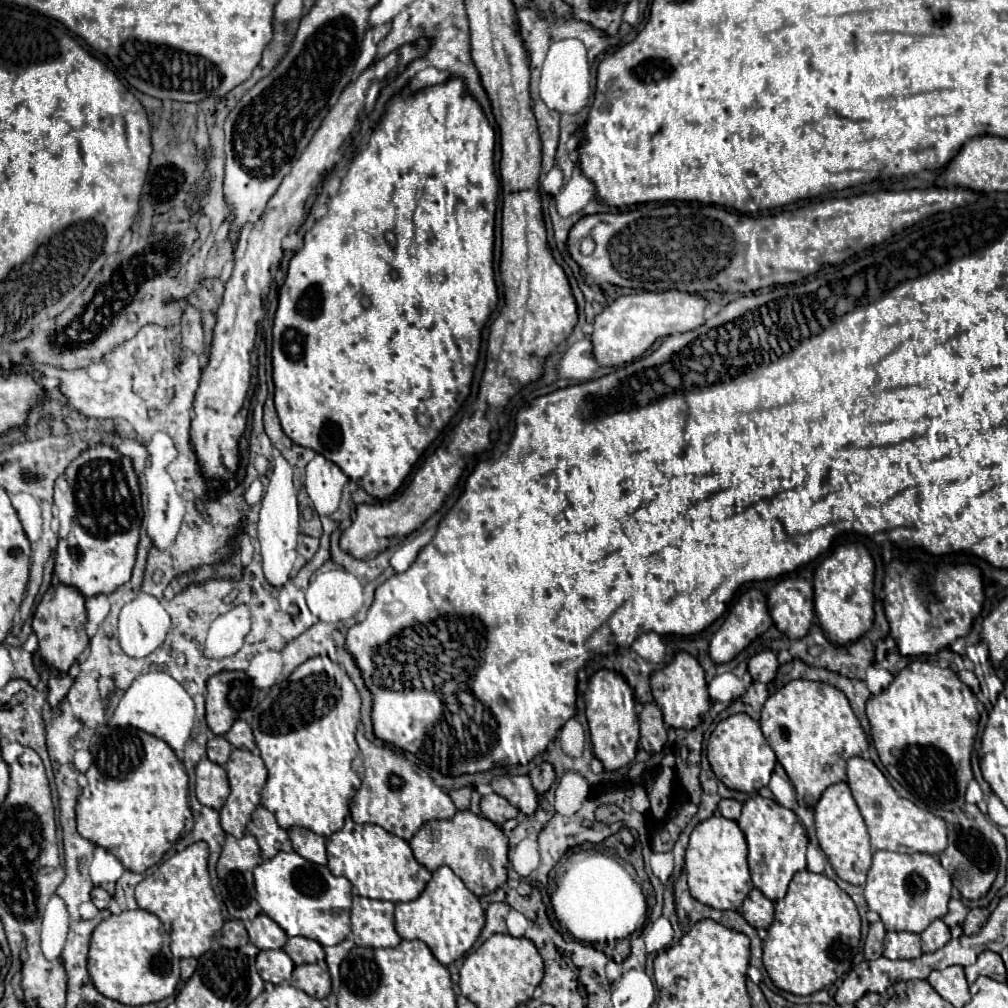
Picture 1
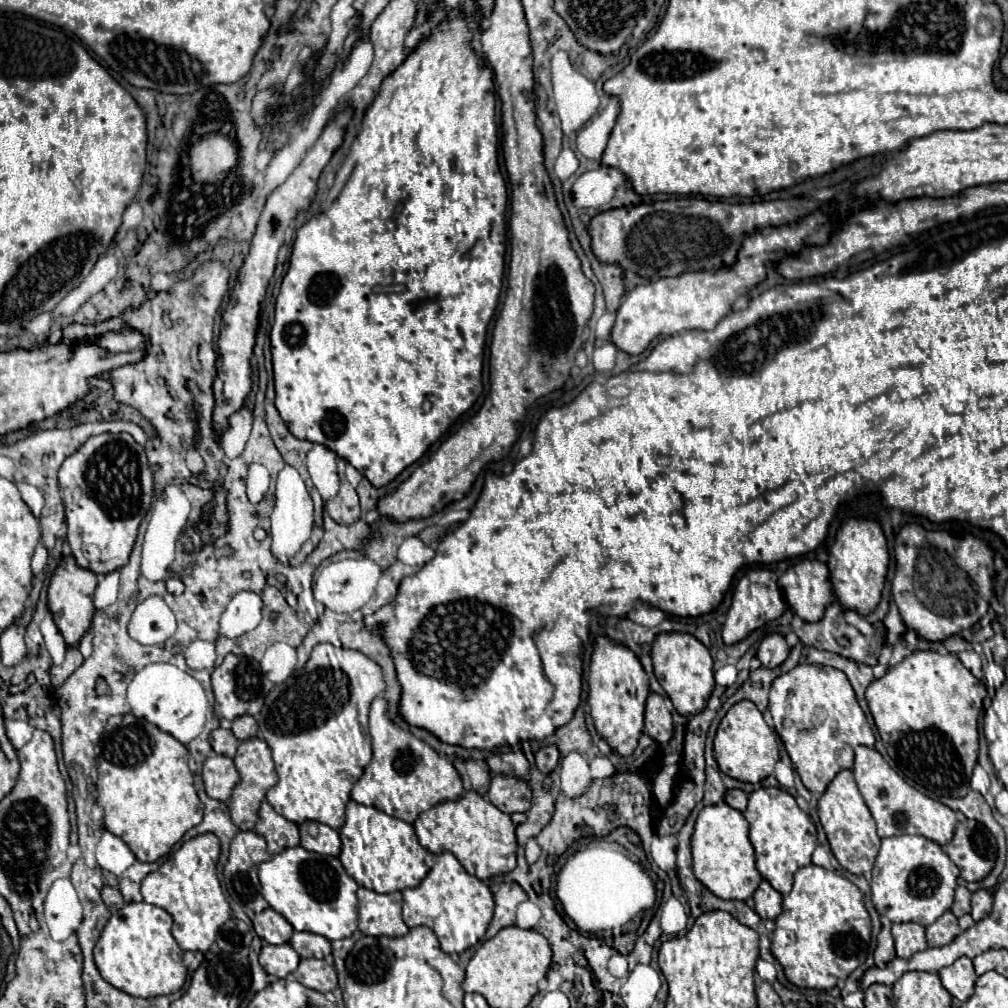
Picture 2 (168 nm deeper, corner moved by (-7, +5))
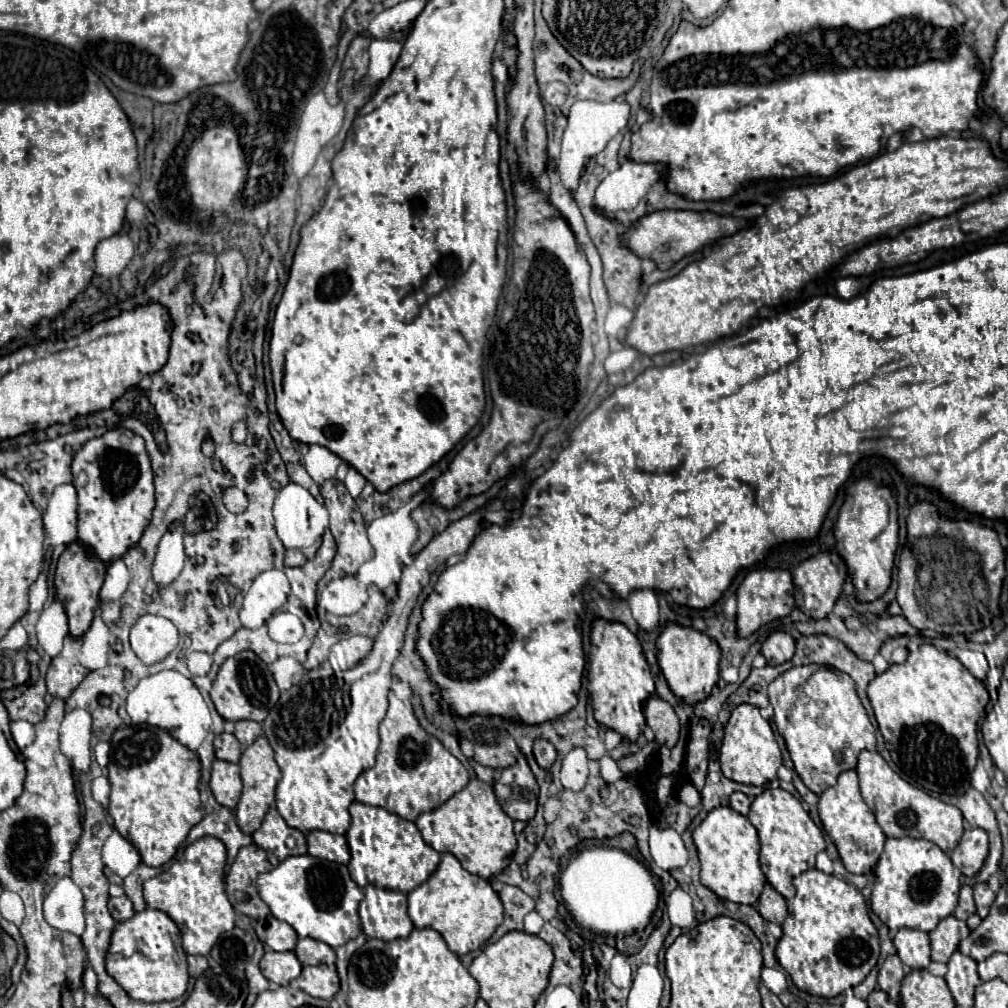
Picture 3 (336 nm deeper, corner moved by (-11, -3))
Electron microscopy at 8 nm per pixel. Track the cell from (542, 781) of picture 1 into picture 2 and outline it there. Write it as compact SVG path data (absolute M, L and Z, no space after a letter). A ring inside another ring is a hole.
M543 746L535 754L535 764L545 776L549 776L555 770L555 766L559 764L559 750L555 746Z

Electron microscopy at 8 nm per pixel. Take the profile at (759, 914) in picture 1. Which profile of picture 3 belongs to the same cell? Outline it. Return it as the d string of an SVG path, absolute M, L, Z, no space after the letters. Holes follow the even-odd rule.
M765 884L761 896L759 896L759 904L757 904L759 914L767 920L767 922L775 922L775 924L783 924L787 918L787 904L785 898L771 886Z

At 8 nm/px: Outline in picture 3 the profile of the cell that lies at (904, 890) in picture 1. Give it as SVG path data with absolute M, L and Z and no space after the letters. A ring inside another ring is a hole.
M887 838L885 850L875 866L875 886L871 896L871 910L881 918L883 924L887 924L893 932L899 928L915 928L921 932L931 932L943 916L951 916L957 898L959 898L959 874L949 856L933 842L925 838Z

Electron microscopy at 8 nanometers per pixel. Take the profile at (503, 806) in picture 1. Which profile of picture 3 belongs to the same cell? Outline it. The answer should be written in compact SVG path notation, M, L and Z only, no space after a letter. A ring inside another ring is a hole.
M519 754L513 766L505 768L499 774L493 788L503 810L511 820L527 822L535 816L539 786L523 754Z

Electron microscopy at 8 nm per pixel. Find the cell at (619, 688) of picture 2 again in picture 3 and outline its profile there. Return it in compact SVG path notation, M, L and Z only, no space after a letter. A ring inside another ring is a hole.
M595 618L591 626L589 692L595 720L635 742L645 728L645 704L655 694L653 676L639 638L621 622Z

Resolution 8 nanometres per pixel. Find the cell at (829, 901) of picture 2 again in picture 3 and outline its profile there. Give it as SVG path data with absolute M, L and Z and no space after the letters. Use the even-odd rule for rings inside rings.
M817 868L799 874L793 880L793 884L795 884L797 894L789 902L789 916L783 922L783 936L775 950L779 964L789 972L793 984L799 990L809 992L813 996L833 998L833 996L845 992L847 988L861 984L865 980L865 976L875 968L875 964L879 960L879 952L881 952L879 934L869 918L867 902L865 902L863 894L855 886L835 878L833 874L825 874Z

